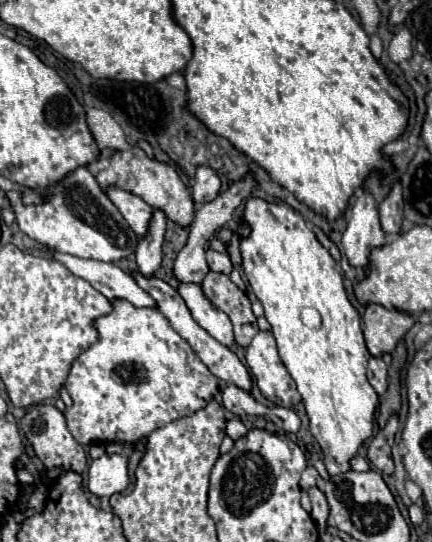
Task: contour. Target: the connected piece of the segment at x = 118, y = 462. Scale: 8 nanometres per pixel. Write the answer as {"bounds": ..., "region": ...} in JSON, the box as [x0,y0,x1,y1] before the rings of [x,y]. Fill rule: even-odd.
{"bounds":[88,454,128,498],"region":[[[104,454],[92,460],[88,468],[88,490],[102,498],[122,492],[128,486],[128,460],[120,454]]]}

